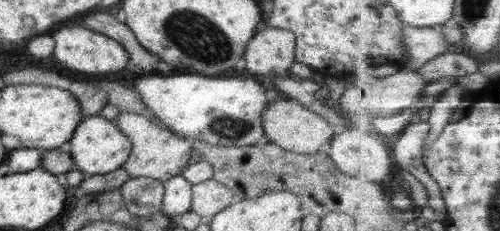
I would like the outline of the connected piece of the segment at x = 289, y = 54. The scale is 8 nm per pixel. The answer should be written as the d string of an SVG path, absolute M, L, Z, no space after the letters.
M262 24L248 41L242 64L254 74L286 74L297 61L294 36L290 31Z

